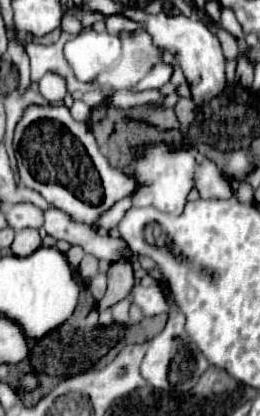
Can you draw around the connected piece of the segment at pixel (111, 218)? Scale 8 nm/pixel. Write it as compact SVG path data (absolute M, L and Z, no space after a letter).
M129 196L123 198L123 200L119 200L119 202L115 202L109 210L105 210L105 212L99 216L99 220L97 220L99 228L101 228L101 230L113 230L113 228L117 226L117 222L121 220L121 214L125 214L125 210L131 208L131 206L133 206L133 200L131 200Z

